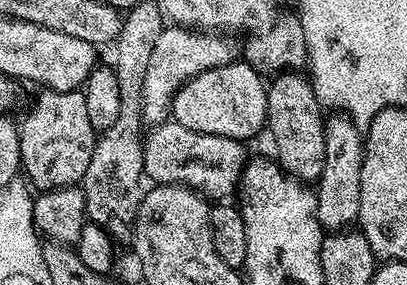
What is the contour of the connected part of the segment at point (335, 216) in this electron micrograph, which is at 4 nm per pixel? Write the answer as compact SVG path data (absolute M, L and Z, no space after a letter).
M332 115L325 120L326 167L315 186L316 218L325 231L347 229L358 221L358 207L362 207L362 163L364 142L361 130L346 115Z

